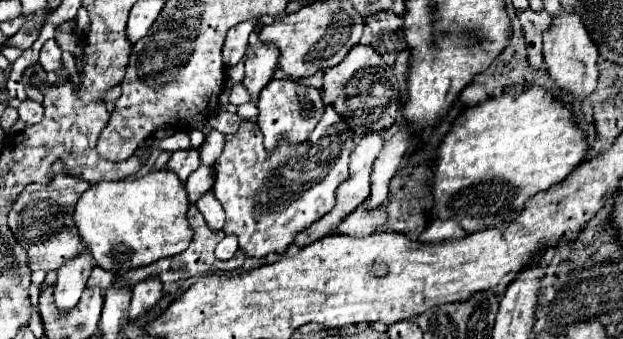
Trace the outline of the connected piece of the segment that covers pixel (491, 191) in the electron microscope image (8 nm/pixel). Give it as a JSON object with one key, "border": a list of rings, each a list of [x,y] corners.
{"border":[[[506,87],[500,97],[466,109],[454,121],[448,137],[438,149],[438,167],[432,179],[434,209],[440,219],[458,219],[468,233],[498,227],[520,215],[530,197],[562,183],[586,159],[588,149],[588,133],[578,127],[572,111],[558,101],[548,87]]]}

